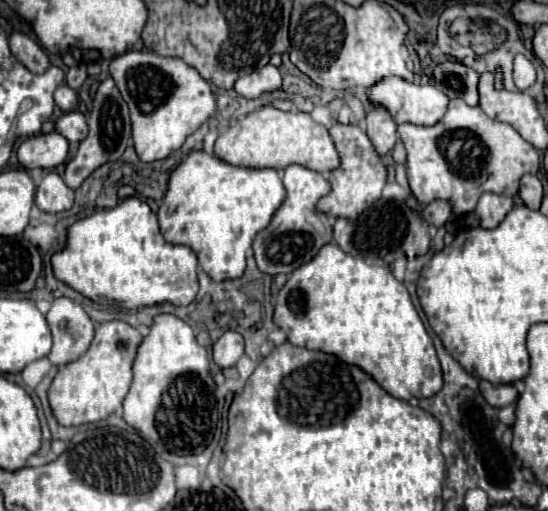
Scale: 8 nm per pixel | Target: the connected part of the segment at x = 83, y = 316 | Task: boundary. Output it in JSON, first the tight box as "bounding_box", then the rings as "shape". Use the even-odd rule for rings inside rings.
{"bounding_box":[47,297,93,365],"shape":[[[67,297],[55,299],[47,323],[53,333],[53,347],[47,357],[53,365],[67,365],[87,351],[93,339],[93,319],[79,303]]]}

